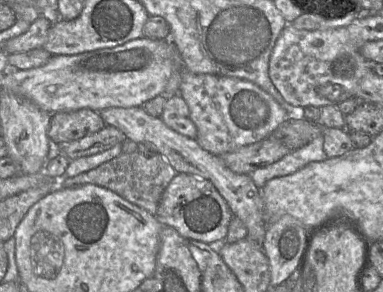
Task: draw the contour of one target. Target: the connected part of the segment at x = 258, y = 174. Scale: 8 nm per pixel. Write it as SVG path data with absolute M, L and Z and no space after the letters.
M321 134L305 146L285 155L280 160L258 168L248 174L257 188L262 188L267 181L280 176L293 174L310 162L324 161L328 157L323 149L324 135Z

